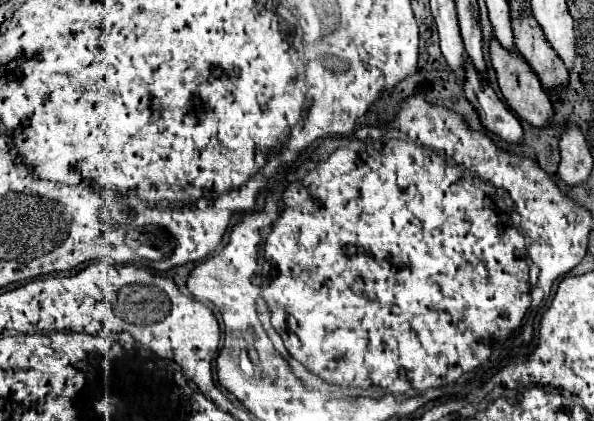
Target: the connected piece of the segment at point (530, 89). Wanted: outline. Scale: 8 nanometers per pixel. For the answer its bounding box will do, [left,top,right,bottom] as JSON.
[490,37,552,127]

